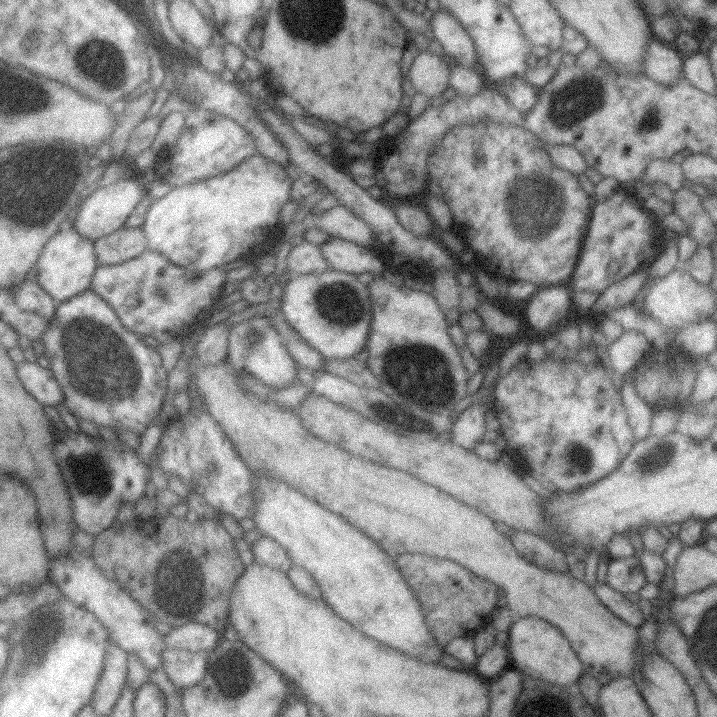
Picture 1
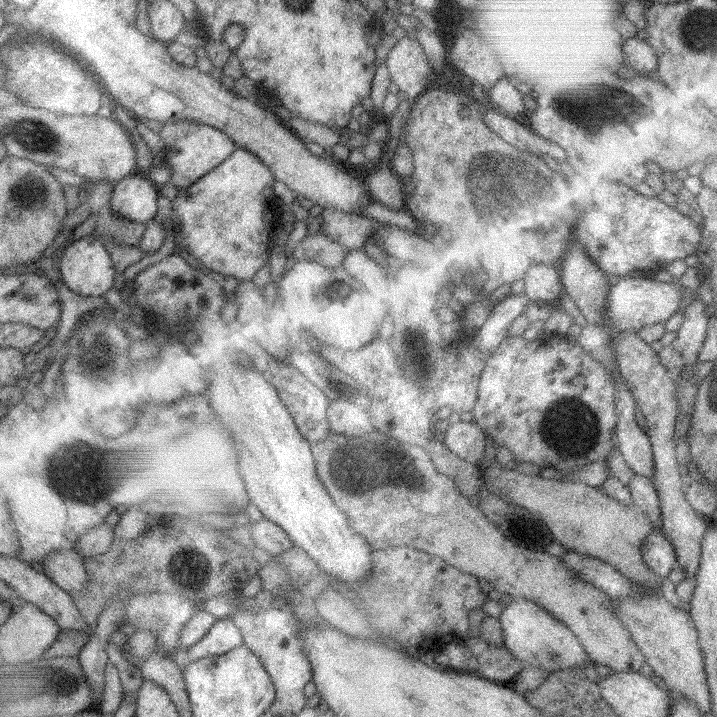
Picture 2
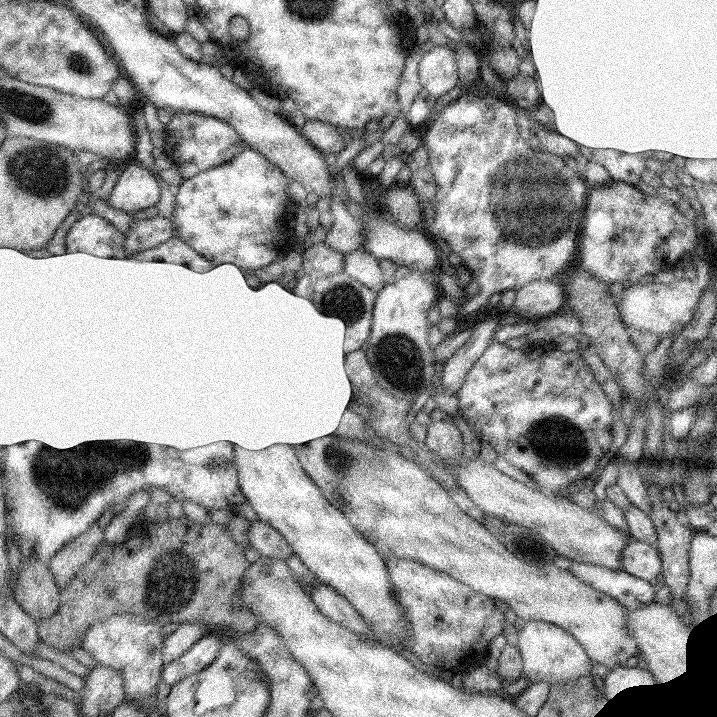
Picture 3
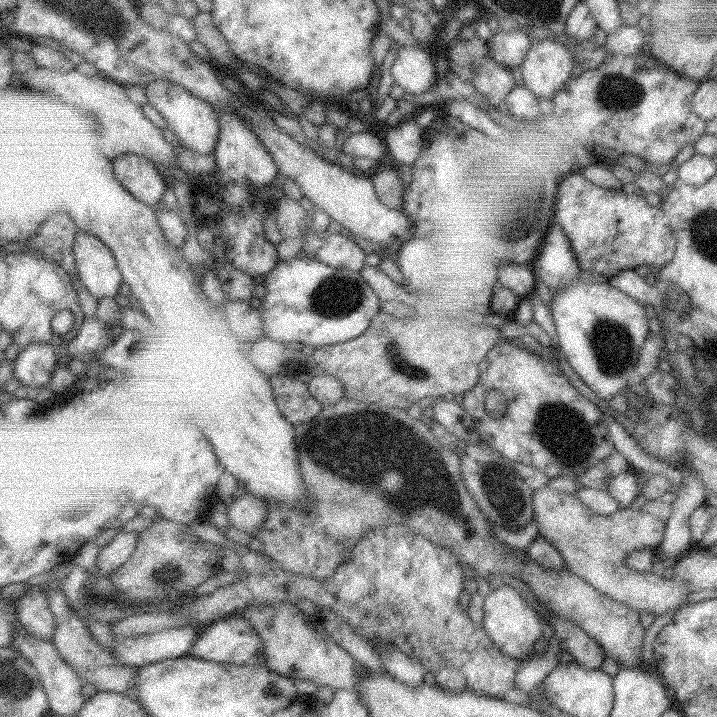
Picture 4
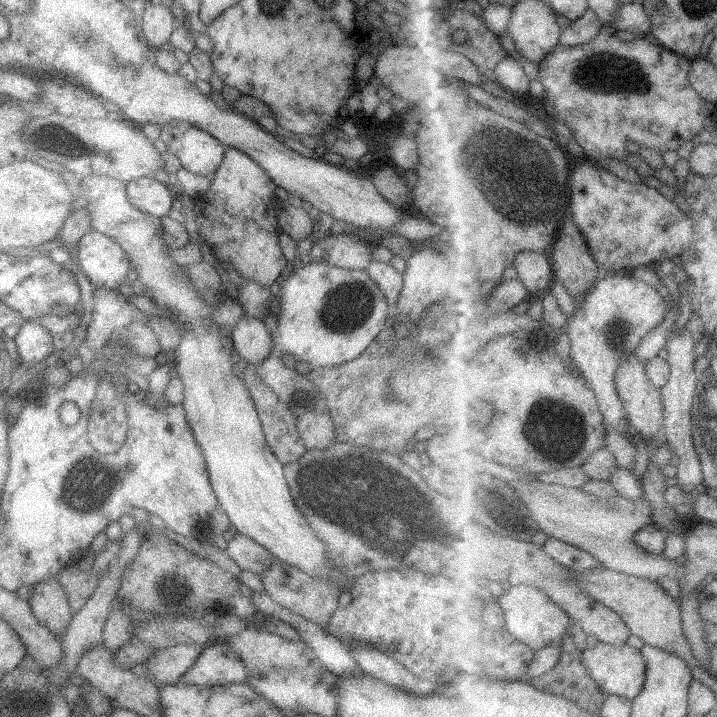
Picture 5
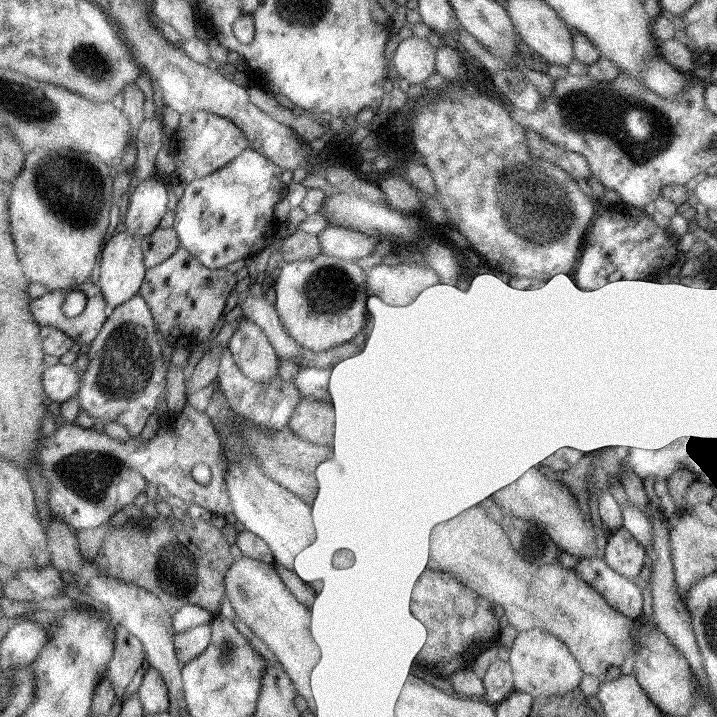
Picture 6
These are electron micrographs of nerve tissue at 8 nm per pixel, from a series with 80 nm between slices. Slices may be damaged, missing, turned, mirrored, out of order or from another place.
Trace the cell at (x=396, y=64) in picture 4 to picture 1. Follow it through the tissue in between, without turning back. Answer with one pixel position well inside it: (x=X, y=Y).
(x=429, y=75)

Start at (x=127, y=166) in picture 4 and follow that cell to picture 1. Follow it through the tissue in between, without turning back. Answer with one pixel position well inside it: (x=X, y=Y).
(x=107, y=211)

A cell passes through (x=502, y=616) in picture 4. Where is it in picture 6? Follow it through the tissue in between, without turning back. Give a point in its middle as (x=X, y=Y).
(x=544, y=668)

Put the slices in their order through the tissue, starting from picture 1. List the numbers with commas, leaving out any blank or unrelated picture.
1, 6, 3, 2, 5, 4

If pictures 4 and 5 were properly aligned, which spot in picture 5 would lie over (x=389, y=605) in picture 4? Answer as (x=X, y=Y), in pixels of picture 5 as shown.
(x=393, y=633)

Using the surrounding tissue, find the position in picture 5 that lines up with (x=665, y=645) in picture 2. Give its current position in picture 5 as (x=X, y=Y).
(x=650, y=614)

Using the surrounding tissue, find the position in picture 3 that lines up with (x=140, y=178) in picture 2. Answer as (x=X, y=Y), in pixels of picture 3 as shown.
(x=145, y=163)

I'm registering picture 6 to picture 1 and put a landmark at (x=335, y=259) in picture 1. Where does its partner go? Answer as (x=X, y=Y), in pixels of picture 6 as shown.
(x=327, y=245)

